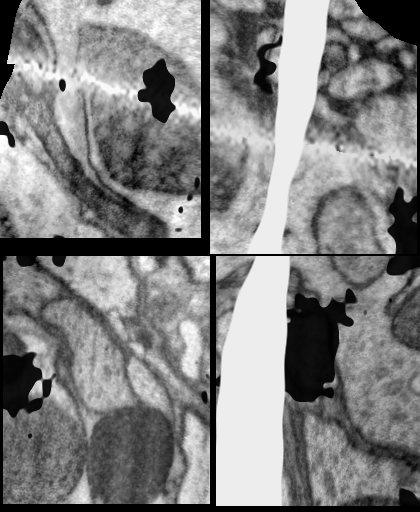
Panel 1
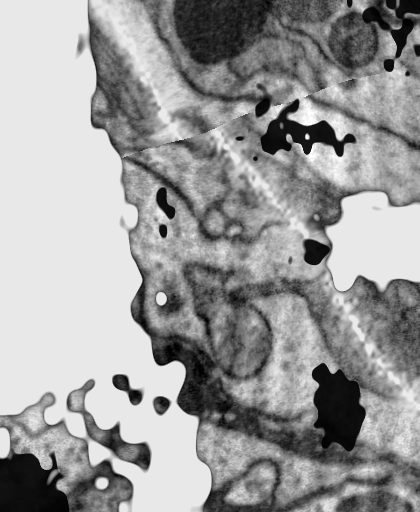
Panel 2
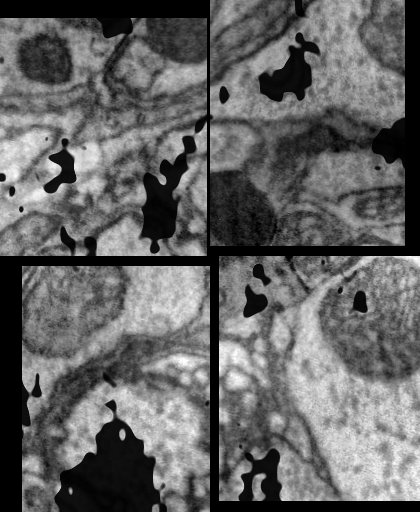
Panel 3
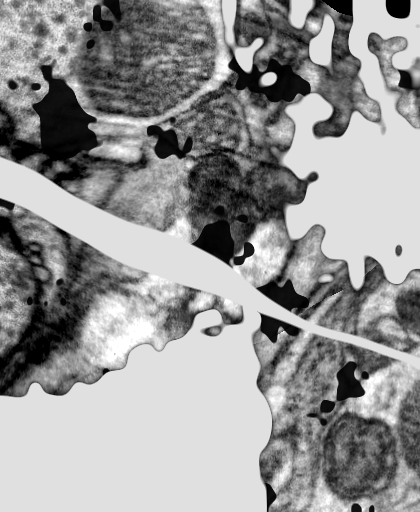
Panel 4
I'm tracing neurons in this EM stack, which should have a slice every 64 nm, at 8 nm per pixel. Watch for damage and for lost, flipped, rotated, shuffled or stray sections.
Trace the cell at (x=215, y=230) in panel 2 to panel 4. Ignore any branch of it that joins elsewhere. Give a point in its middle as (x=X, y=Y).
(x=202, y=302)

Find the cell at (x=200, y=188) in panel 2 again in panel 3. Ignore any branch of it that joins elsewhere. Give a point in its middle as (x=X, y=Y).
(x=214, y=148)

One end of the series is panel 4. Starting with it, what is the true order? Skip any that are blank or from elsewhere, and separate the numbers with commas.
4, 3, 1, 2

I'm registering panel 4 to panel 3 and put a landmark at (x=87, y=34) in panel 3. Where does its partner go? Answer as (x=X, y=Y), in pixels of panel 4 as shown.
(x=389, y=414)

